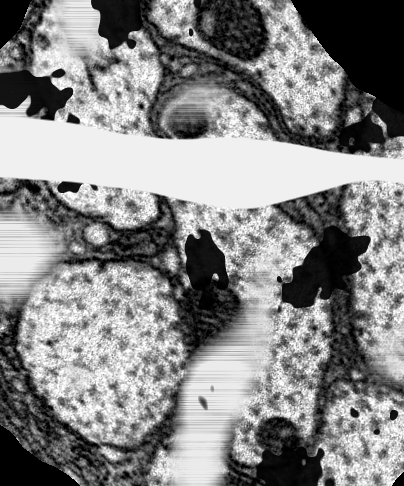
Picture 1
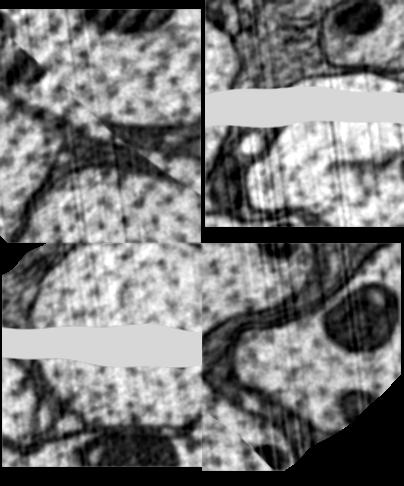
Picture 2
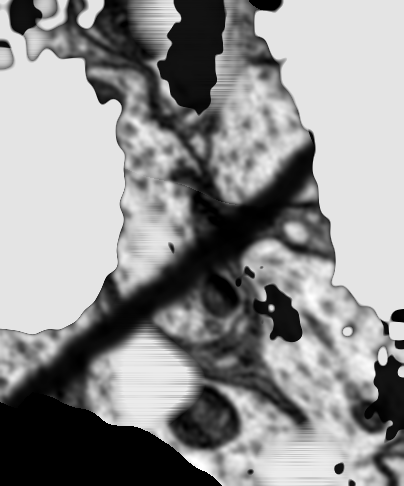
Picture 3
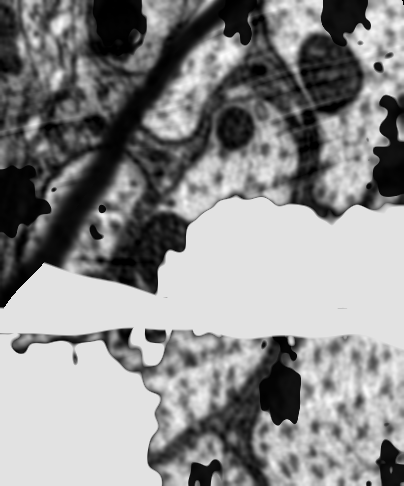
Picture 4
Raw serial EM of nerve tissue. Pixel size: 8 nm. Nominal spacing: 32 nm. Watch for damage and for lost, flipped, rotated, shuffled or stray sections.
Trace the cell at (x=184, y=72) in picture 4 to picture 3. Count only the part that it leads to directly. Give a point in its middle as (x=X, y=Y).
(x=342, y=360)

